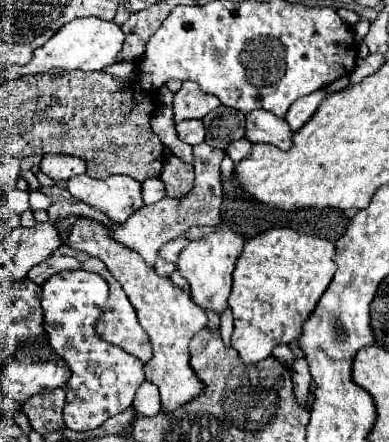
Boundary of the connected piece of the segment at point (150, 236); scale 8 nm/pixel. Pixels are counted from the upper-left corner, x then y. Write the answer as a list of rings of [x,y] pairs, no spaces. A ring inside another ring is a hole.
[[[206,143],[194,145],[194,171],[196,183],[192,191],[182,199],[164,197],[154,205],[144,205],[130,219],[124,221],[122,227],[112,227],[116,239],[126,247],[134,247],[150,265],[154,265],[158,251],[164,243],[186,233],[186,229],[194,225],[216,225],[220,223],[220,203],[222,203],[222,183],[220,183],[220,161],[224,159],[222,149],[214,149]]]

